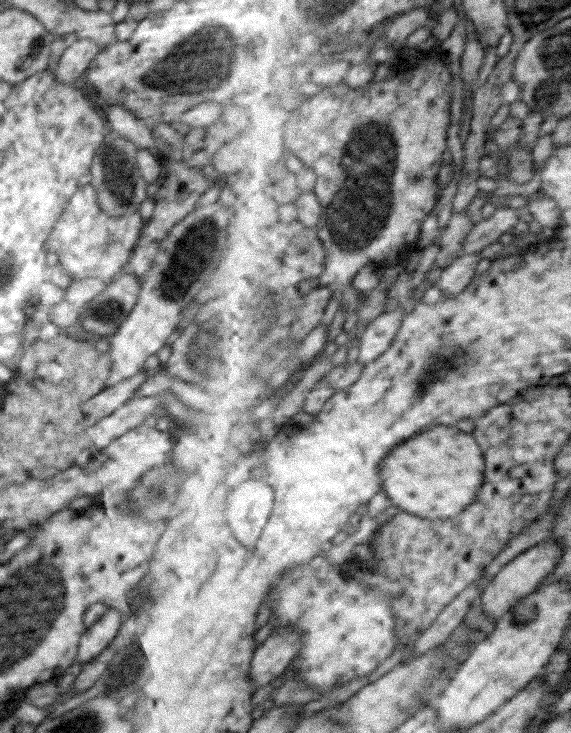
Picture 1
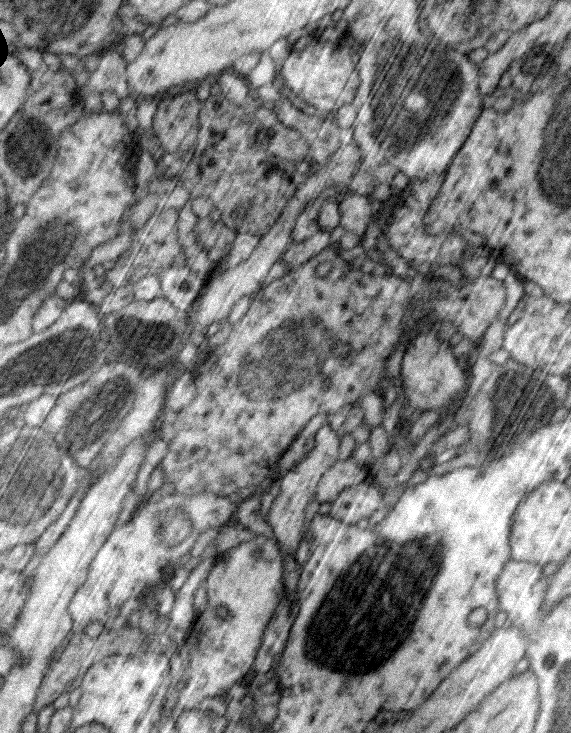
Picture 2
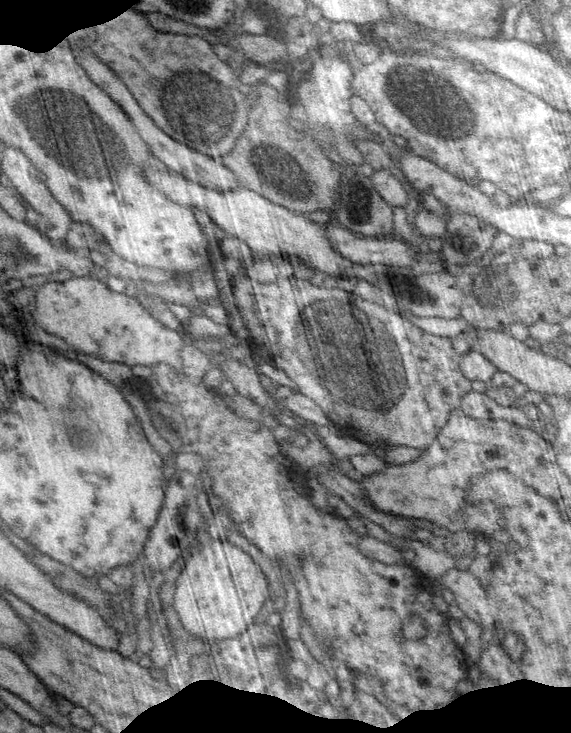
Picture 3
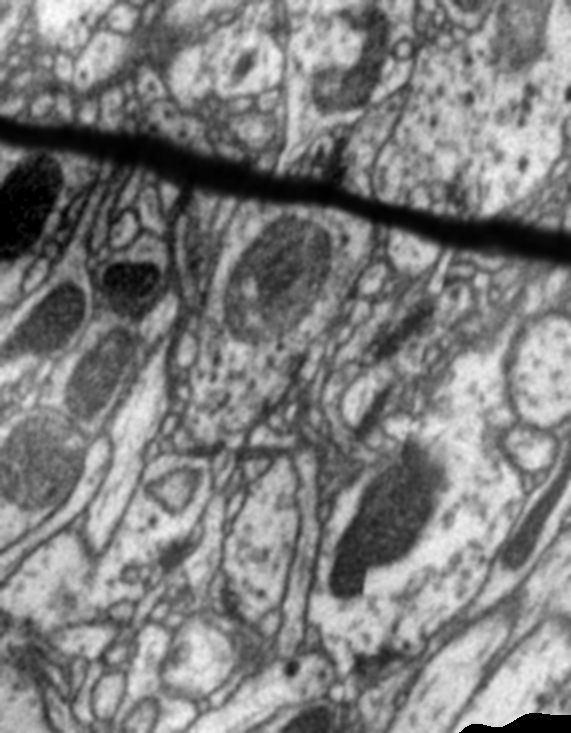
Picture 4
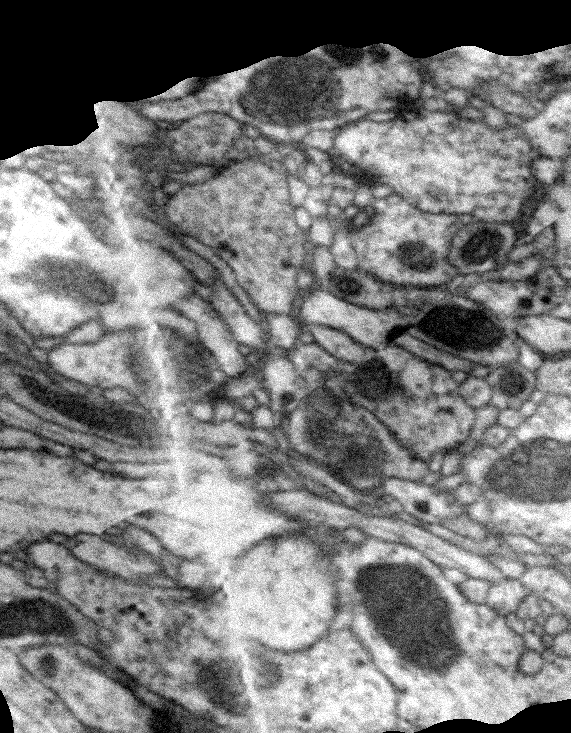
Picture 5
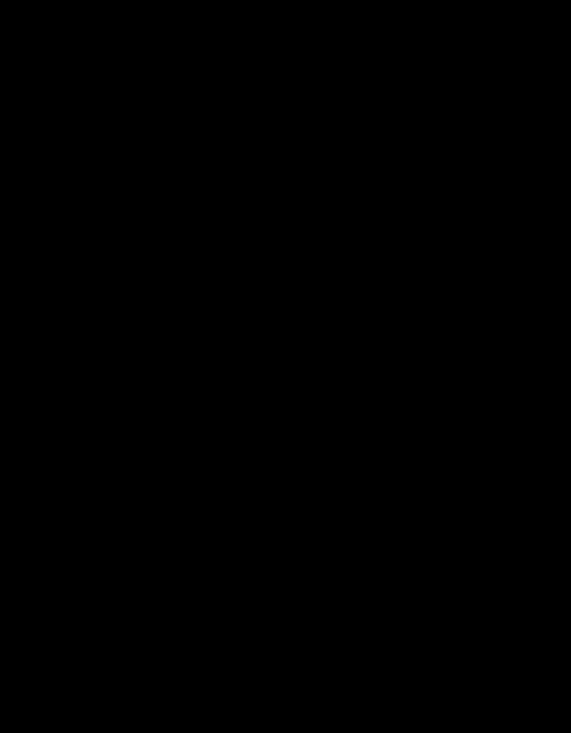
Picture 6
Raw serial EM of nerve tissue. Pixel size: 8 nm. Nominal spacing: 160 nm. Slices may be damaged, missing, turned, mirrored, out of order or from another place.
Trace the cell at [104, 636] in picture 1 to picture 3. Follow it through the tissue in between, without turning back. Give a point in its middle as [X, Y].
[53, 222]

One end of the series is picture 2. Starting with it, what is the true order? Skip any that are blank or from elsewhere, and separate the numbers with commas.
2, 4, 3, 1, 5

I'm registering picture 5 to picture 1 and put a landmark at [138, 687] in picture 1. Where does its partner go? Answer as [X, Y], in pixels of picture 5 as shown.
[25, 406]

